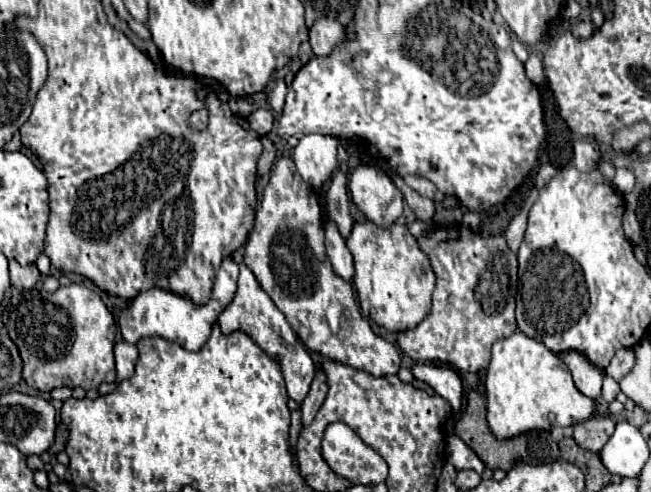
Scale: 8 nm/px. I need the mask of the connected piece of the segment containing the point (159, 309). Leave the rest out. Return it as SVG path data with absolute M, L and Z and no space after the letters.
M227 257L217 271L210 301L203 307L193 307L187 297L175 295L175 293L159 289L159 287L141 291L119 317L119 329L121 329L123 339L127 343L137 343L145 335L157 335L187 351L199 351L205 345L205 341L209 339L213 323L217 321L221 311L233 299L233 295L237 291L237 275L239 275L239 265L231 257Z

